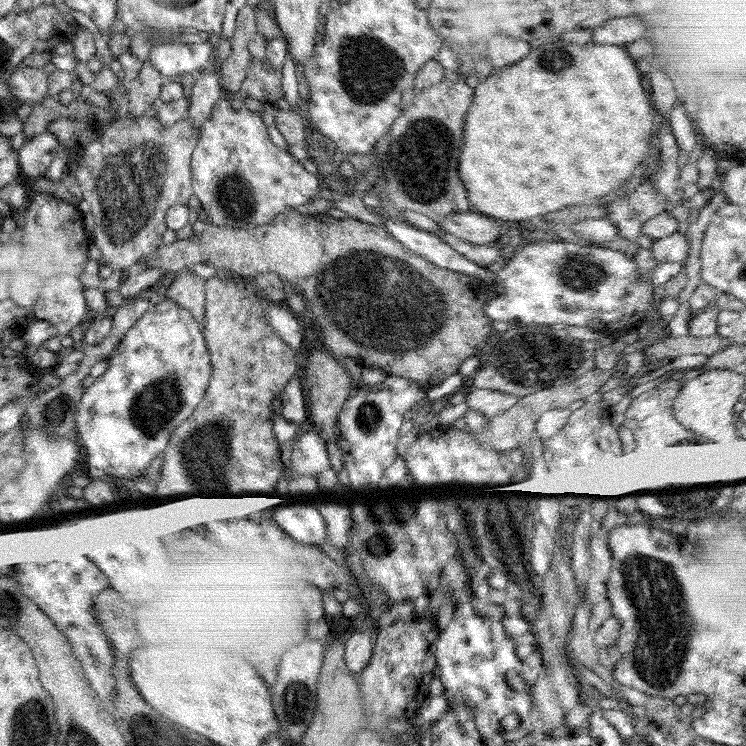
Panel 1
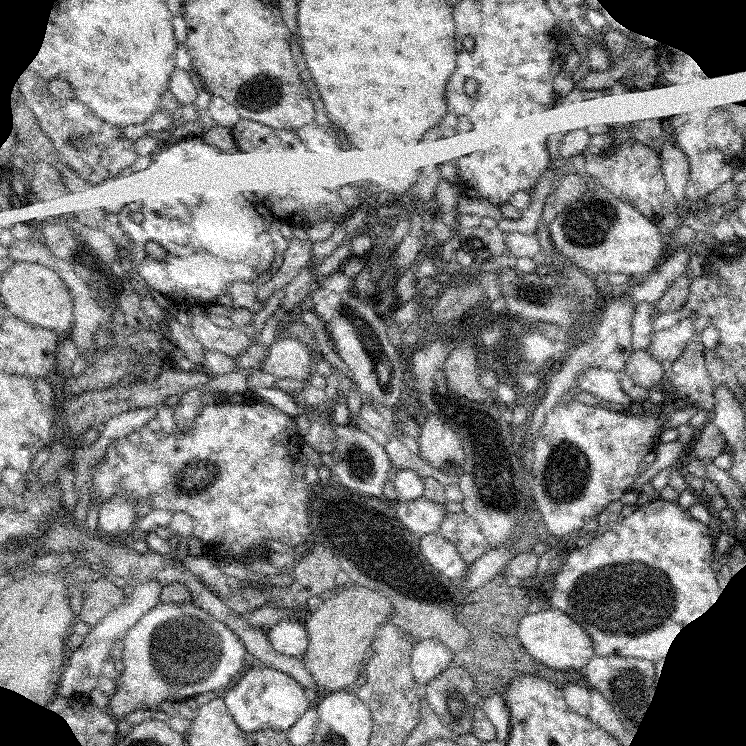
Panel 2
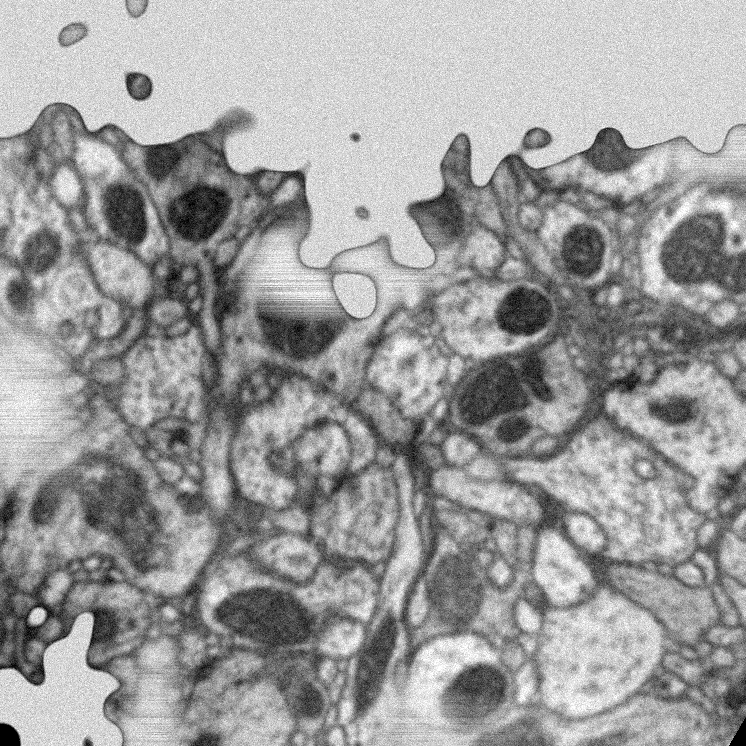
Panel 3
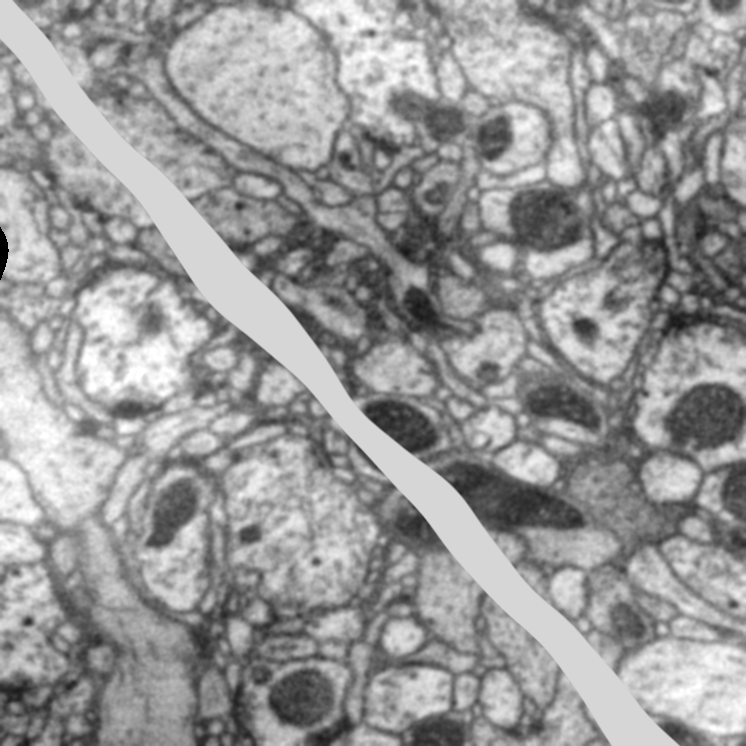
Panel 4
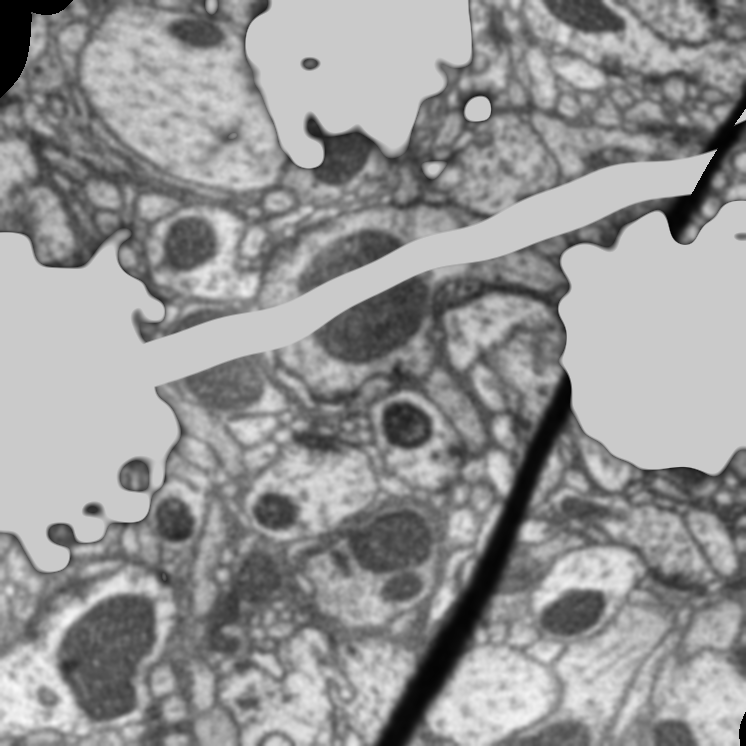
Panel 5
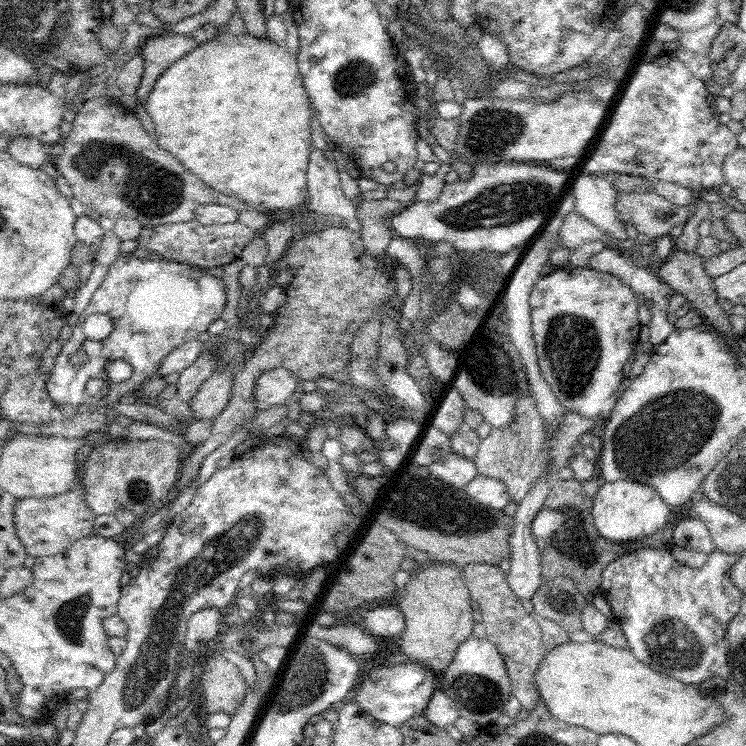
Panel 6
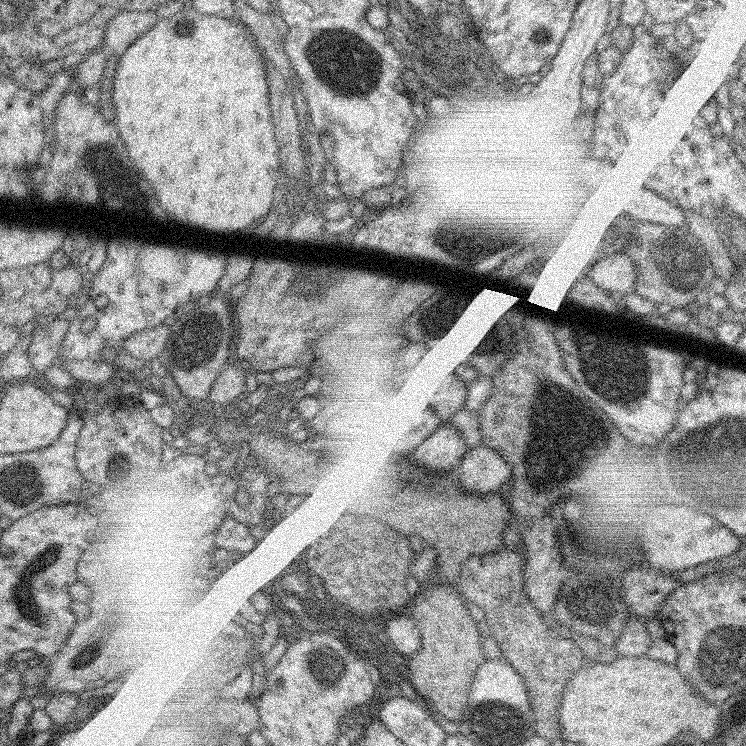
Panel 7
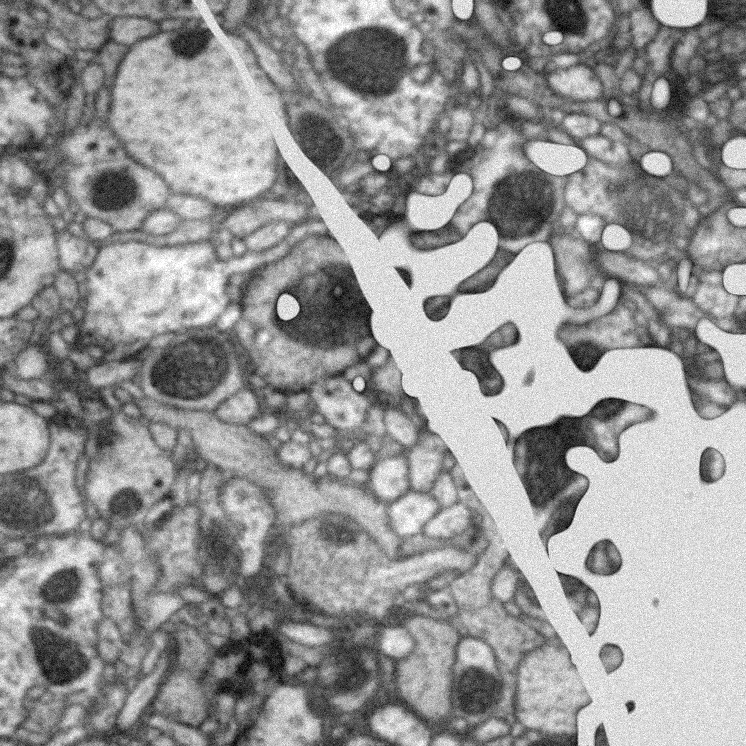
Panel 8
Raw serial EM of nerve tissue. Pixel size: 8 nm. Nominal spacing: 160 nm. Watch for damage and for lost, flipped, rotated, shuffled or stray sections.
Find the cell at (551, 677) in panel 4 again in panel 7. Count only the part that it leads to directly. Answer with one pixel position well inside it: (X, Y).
(548, 661)

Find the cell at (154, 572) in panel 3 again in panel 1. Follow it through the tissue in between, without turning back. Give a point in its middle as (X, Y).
(131, 178)

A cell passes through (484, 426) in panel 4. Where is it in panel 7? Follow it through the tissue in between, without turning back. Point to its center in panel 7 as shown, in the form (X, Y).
(443, 449)

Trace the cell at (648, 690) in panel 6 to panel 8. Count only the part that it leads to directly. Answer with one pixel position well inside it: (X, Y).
(560, 690)

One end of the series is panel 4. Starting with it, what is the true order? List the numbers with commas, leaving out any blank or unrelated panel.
4, 2, 6, 7, 8, 1, 5, 3

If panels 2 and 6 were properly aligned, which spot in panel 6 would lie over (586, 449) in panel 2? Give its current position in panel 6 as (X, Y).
(581, 311)

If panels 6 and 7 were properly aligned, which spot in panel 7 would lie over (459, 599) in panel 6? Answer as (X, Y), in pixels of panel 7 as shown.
(473, 615)

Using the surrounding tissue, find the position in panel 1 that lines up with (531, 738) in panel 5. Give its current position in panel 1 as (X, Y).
(184, 732)

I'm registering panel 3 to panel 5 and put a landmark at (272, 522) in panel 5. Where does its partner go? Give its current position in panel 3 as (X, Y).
(543, 317)

